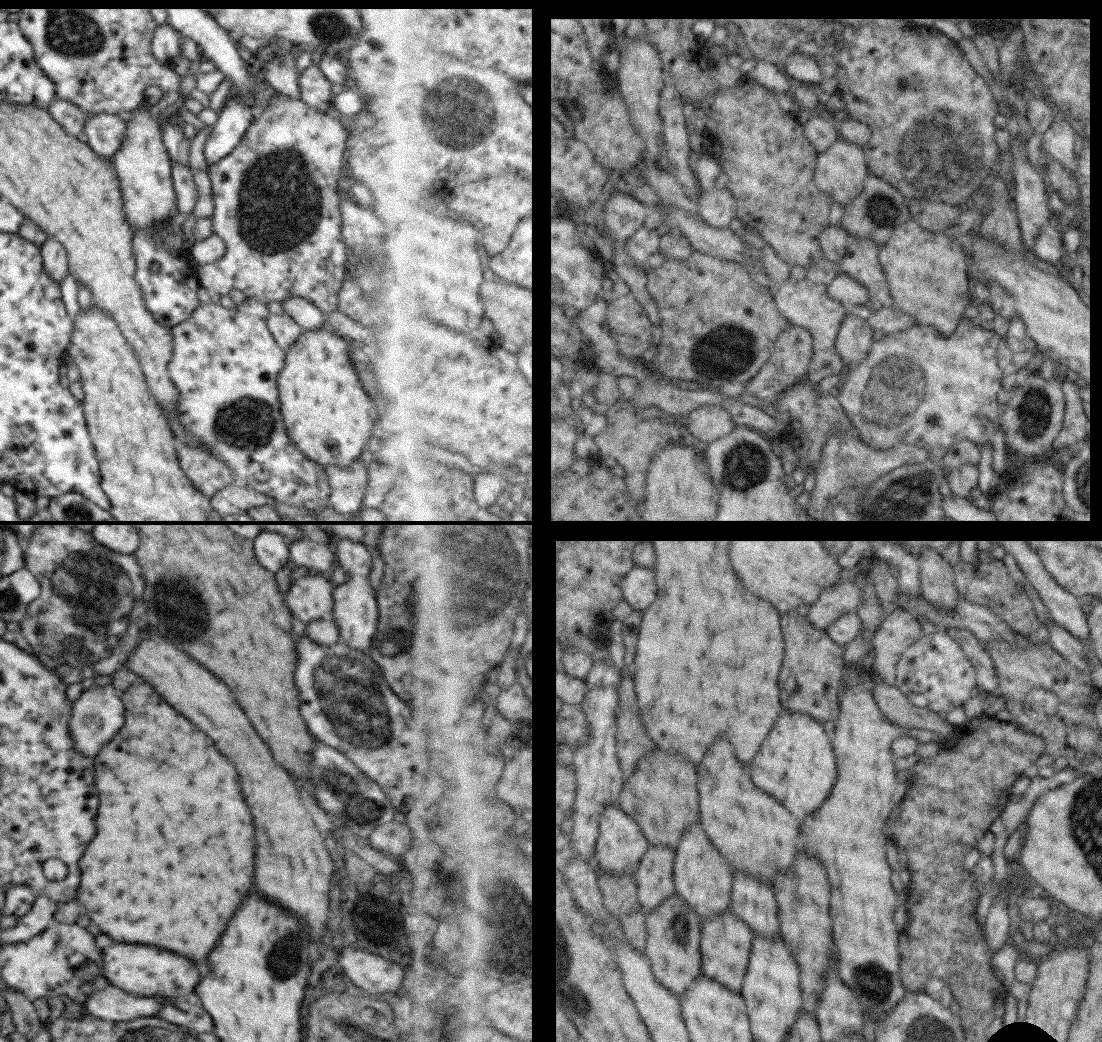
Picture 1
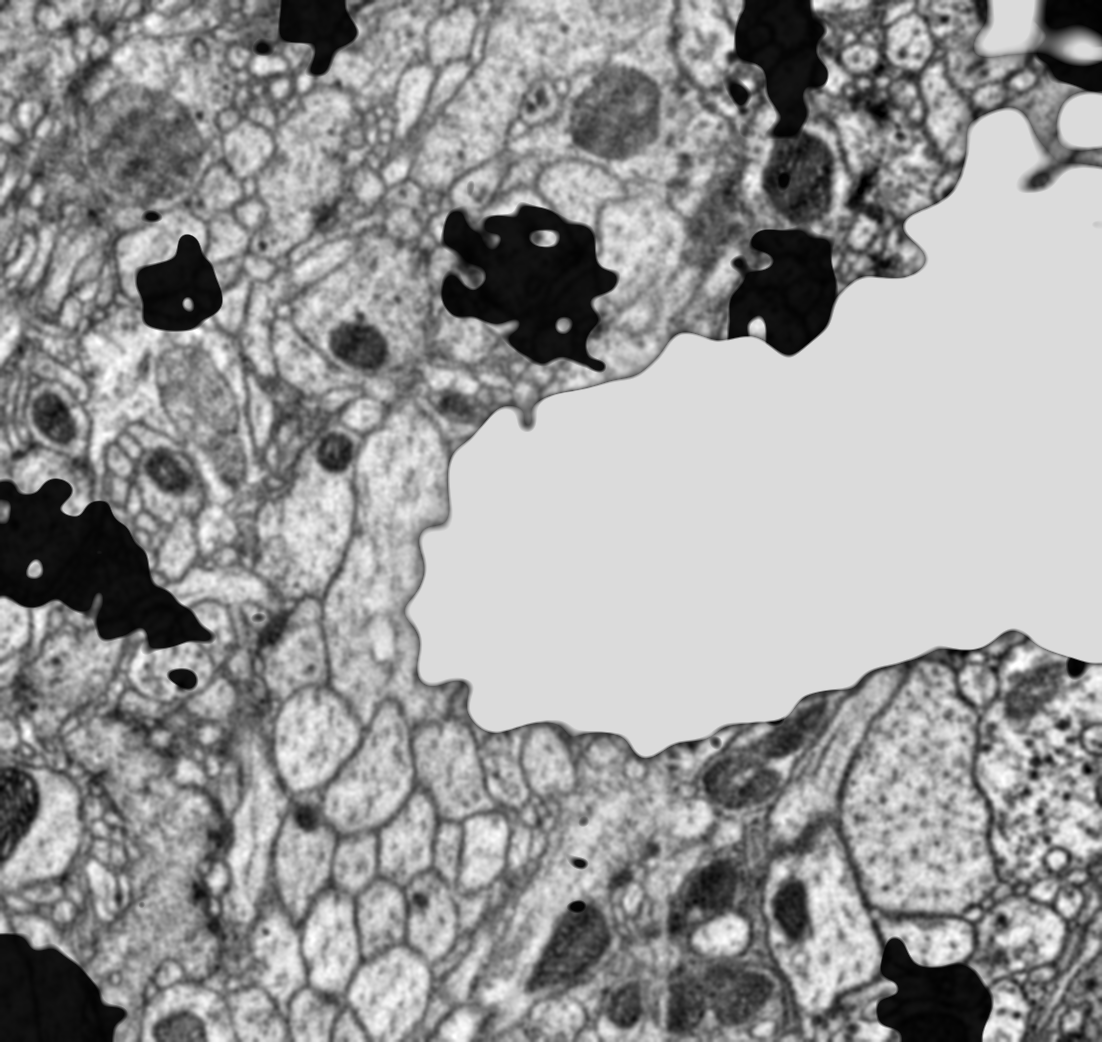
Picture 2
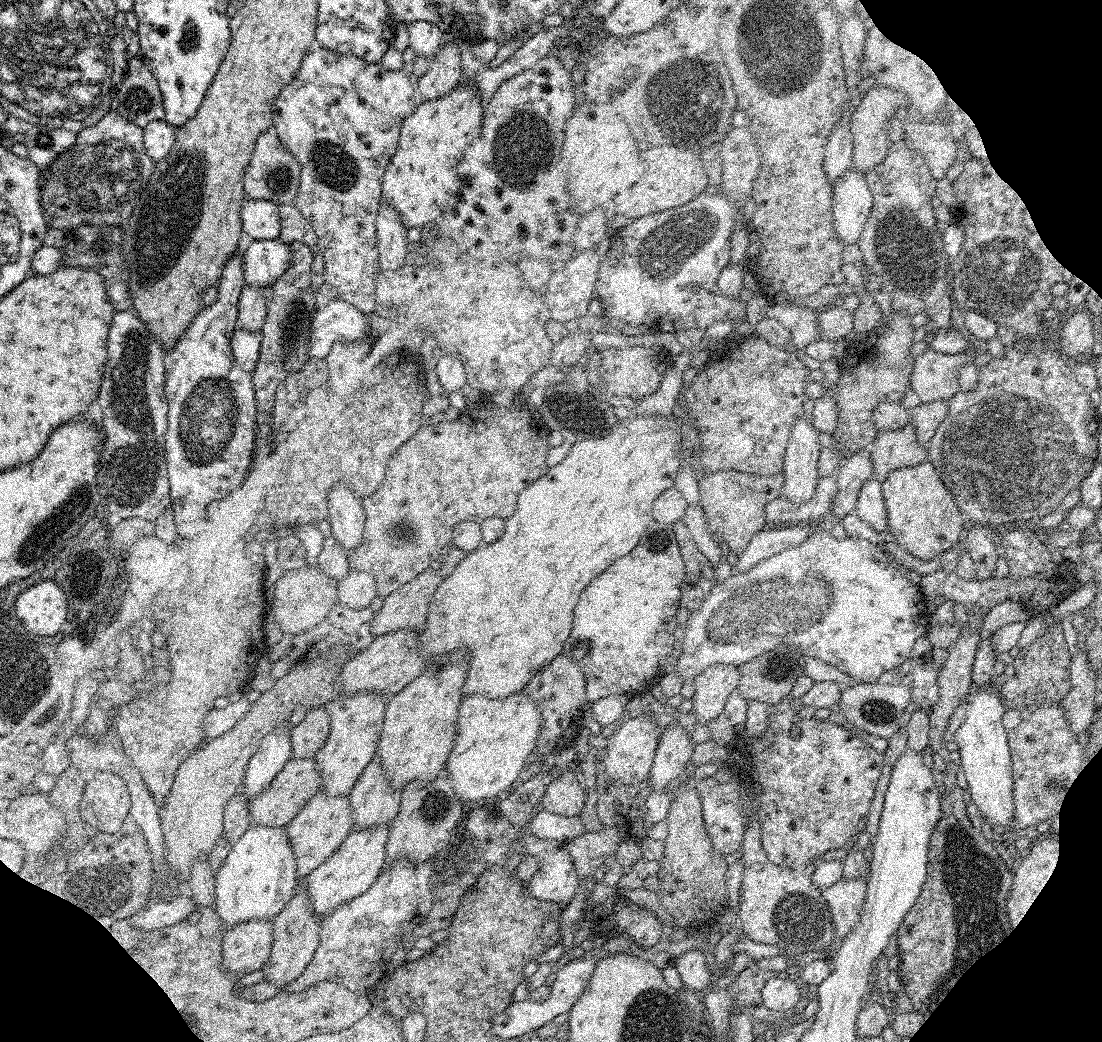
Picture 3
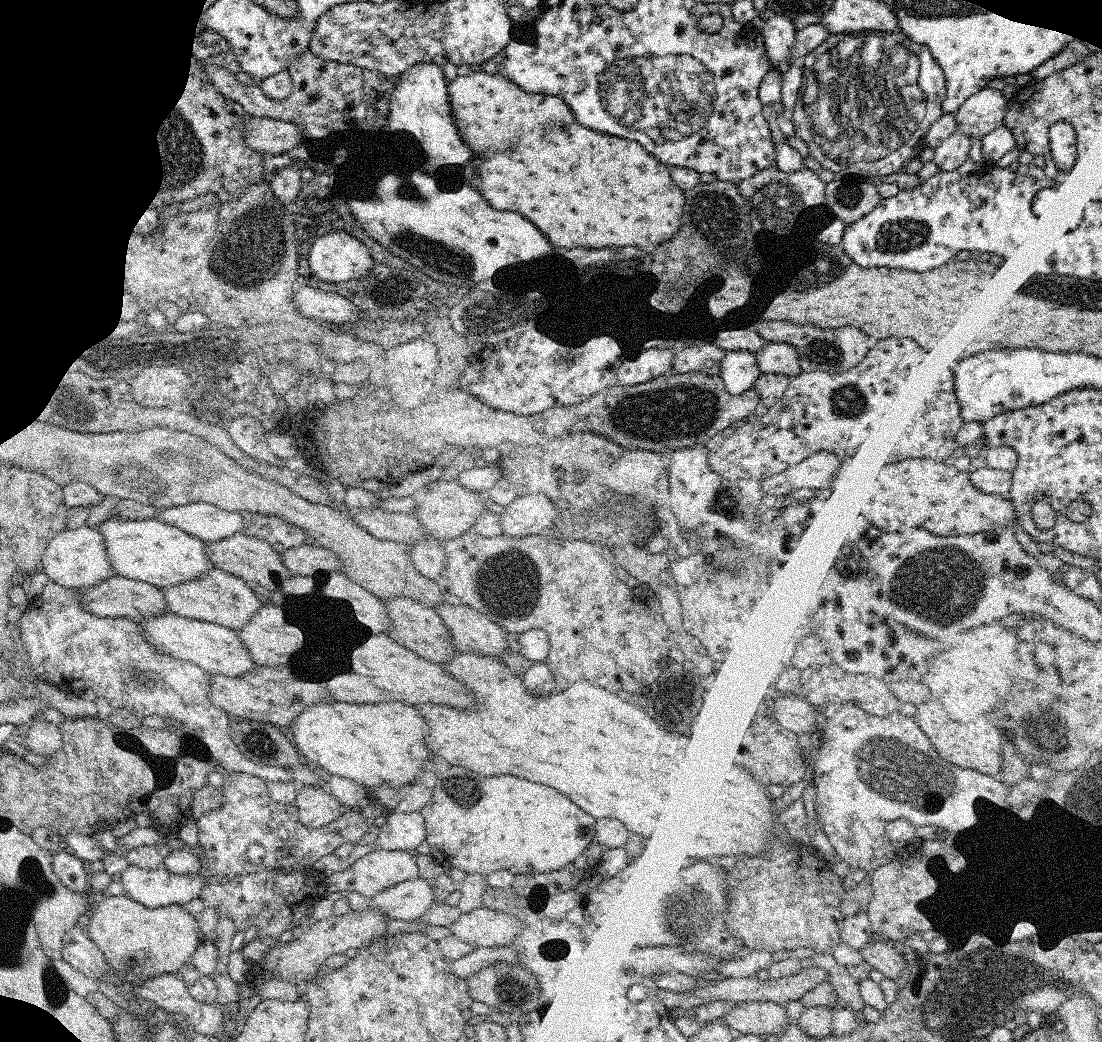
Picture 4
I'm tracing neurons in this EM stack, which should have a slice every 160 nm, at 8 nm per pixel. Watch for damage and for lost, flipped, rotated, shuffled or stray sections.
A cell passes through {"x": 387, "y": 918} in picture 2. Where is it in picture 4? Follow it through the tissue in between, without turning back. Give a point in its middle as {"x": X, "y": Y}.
{"x": 220, "y": 598}

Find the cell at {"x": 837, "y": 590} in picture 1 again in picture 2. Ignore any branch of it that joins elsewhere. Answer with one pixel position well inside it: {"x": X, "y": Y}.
{"x": 232, "y": 586}

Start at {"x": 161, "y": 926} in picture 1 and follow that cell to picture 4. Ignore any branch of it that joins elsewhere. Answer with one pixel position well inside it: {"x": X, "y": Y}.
{"x": 587, "y": 188}

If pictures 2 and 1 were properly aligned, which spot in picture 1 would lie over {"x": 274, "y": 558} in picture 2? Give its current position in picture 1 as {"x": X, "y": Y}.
{"x": 831, "y": 565}

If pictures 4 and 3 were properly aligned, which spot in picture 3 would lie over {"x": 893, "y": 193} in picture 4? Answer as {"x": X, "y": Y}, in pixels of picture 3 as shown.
{"x": 149, "y": 52}

